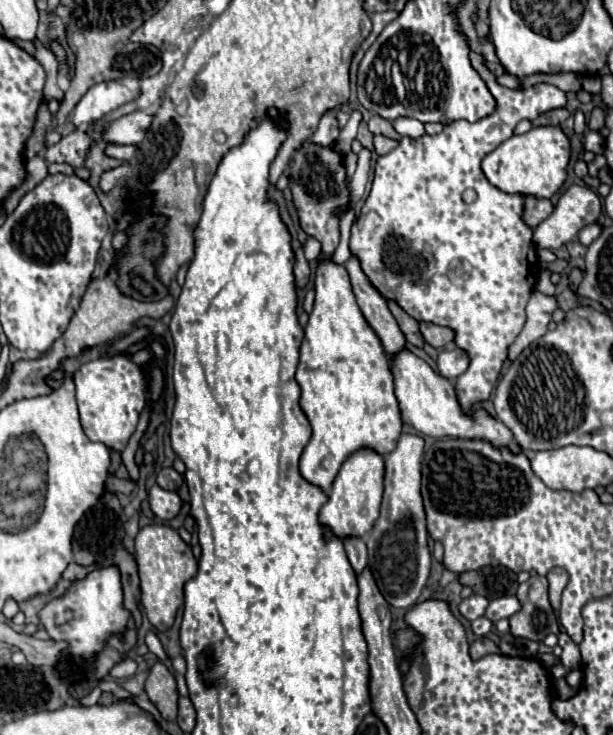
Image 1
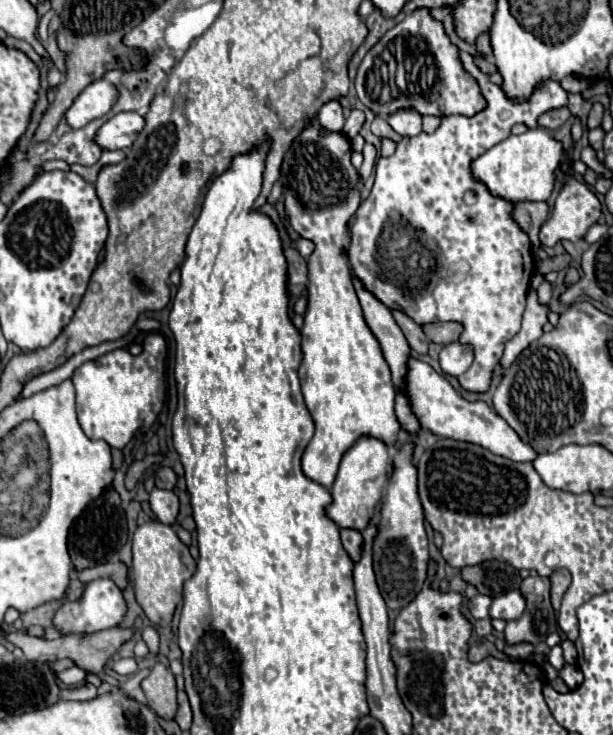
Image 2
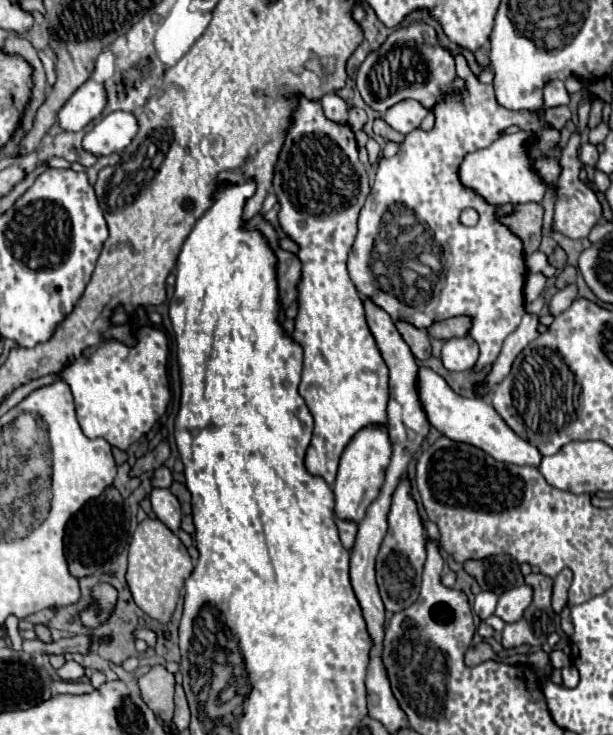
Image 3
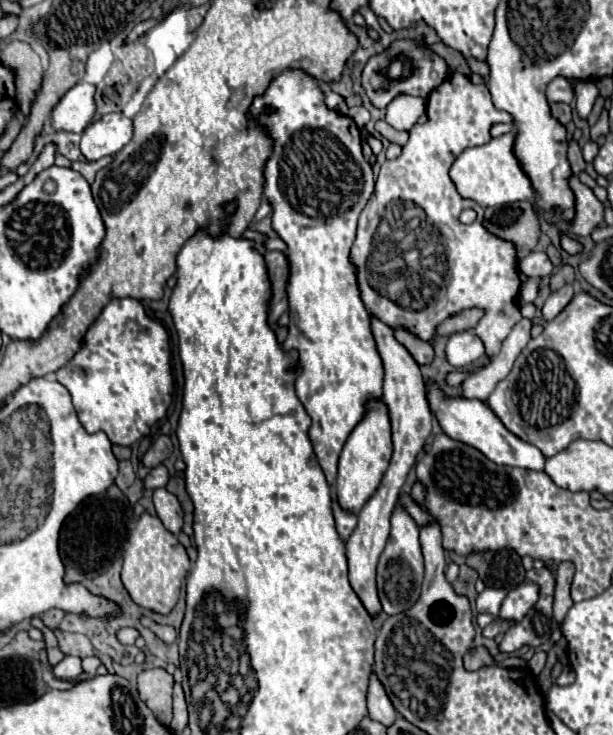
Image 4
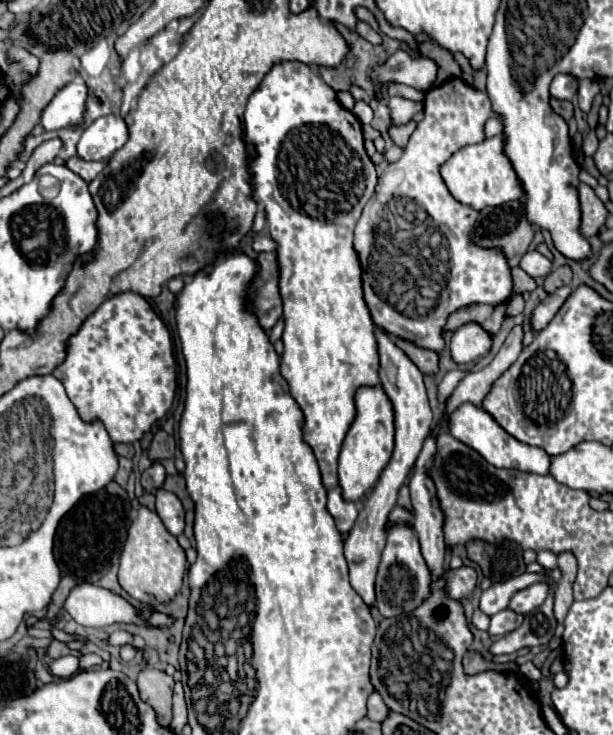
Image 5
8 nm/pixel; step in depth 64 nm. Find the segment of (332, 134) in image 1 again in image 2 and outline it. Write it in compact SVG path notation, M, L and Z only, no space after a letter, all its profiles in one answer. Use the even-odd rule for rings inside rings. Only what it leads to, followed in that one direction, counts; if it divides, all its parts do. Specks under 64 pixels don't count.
M330 100L330 102L326 102L326 104L320 108L318 118L320 118L320 126L324 128L324 132L328 132L328 130L336 130L336 132L340 132L342 126L344 126L342 104L340 104L338 100Z

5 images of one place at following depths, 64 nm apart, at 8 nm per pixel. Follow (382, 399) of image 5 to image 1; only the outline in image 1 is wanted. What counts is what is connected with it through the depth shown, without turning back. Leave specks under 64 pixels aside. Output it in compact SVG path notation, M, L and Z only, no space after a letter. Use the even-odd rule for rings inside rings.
M362 448L362 450L352 452L344 460L344 464L332 484L328 502L320 510L322 524L330 526L332 532L340 538L364 536L378 518L382 490L384 490L384 456L378 454L374 448Z

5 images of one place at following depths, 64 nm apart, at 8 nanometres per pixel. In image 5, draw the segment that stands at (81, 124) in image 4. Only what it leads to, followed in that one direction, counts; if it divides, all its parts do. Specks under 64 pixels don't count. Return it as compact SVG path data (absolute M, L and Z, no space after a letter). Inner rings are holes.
M80 76L60 88L48 106L40 114L40 126L44 130L58 130L80 122L86 102L86 84Z

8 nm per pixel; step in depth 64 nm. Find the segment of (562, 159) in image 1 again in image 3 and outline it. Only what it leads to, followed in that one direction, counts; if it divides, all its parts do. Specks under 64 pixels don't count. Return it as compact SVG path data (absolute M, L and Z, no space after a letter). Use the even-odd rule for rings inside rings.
M520 130L516 134L500 136L498 140L494 140L490 144L490 148L482 148L482 150L466 154L460 168L458 168L458 178L460 178L462 186L474 190L492 206L540 202L548 186L532 170L532 160L526 150L526 144L532 140L534 140L532 132Z

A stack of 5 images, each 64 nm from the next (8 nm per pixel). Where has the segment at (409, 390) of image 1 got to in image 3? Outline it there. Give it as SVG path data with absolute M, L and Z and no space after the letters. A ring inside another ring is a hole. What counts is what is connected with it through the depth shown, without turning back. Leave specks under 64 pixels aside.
M420 368L418 372L418 392L420 392L420 402L428 414L428 422L440 430L444 436L456 442L466 442L472 444L486 454L490 454L494 460L516 464L516 466L540 466L542 454L538 452L536 446L532 446L528 440L522 440L516 436L508 424L502 422L498 412L484 400L484 398L462 398L456 392L450 390L450 386L430 368Z

